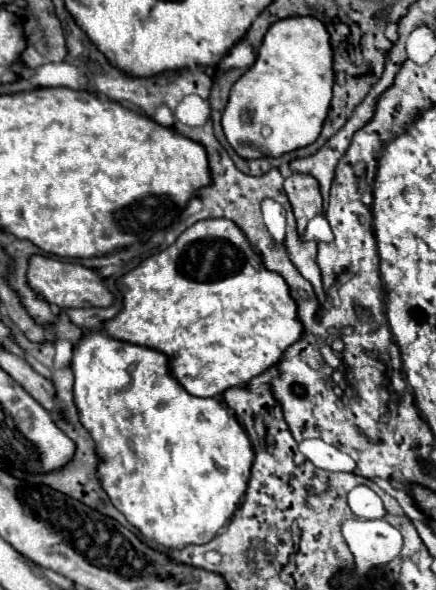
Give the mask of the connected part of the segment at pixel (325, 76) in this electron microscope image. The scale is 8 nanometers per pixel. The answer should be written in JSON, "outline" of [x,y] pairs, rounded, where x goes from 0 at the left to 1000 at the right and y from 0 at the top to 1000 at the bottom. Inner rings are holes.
{"outline":[[[713,27],[626,41],[589,88],[585,108],[534,142],[511,190],[521,241],[557,271],[640,268],[727,237],[750,200],[764,149],[764,85],[750,47]]]}

